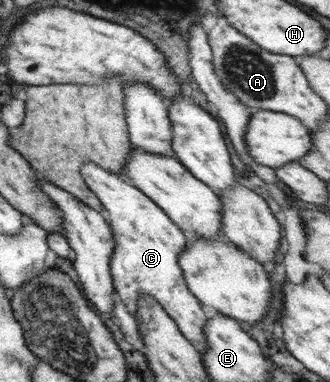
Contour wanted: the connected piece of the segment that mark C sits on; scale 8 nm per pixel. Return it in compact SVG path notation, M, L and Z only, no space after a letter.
M85 162L80 172L88 188L105 208L115 240L114 253L110 257L113 286L129 314L138 321L139 299L153 297L175 320L179 331L188 341L199 349L207 349L204 325L210 318L209 313L187 288L185 275L178 264L178 255L186 250L186 234L150 197L125 177L111 173L93 162Z

